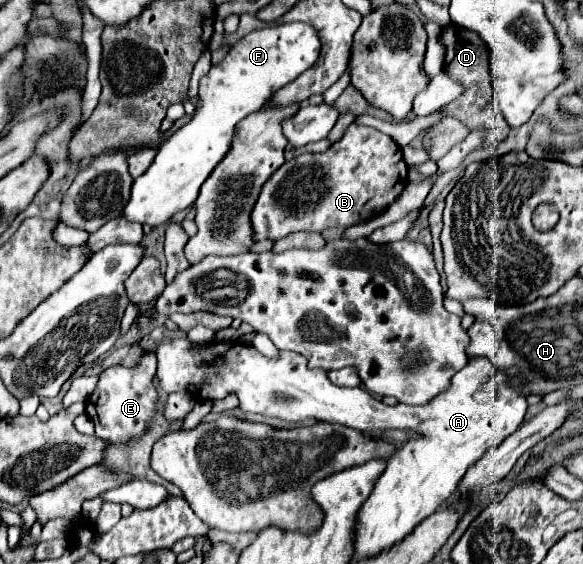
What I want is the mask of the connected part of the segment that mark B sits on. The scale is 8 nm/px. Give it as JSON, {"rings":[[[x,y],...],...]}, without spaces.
{"rings":[[[352,124],[326,152],[286,160],[264,184],[252,212],[256,240],[280,240],[292,232],[348,228],[384,212],[408,184],[402,148],[384,132]]]}

